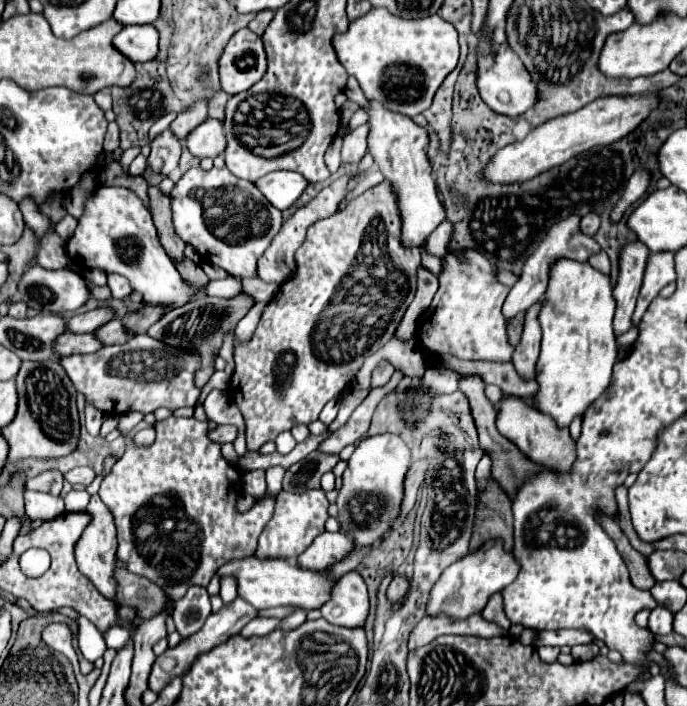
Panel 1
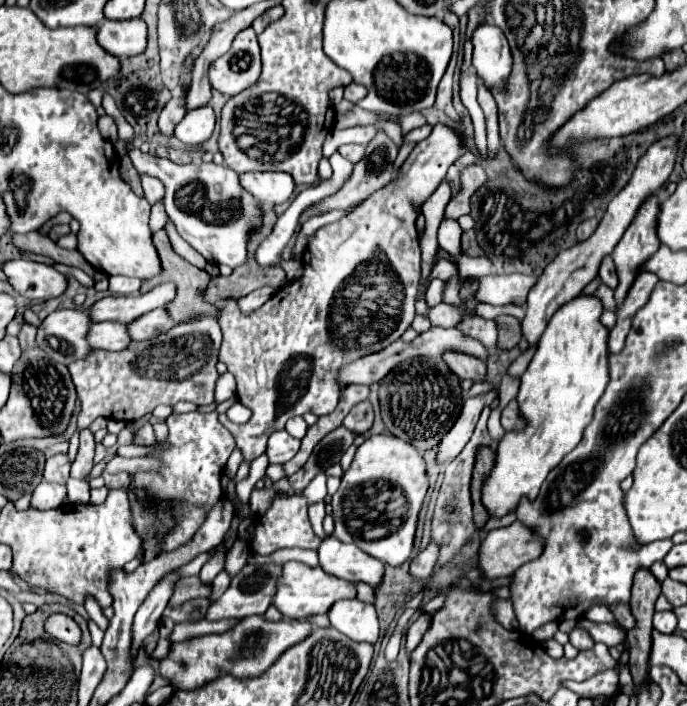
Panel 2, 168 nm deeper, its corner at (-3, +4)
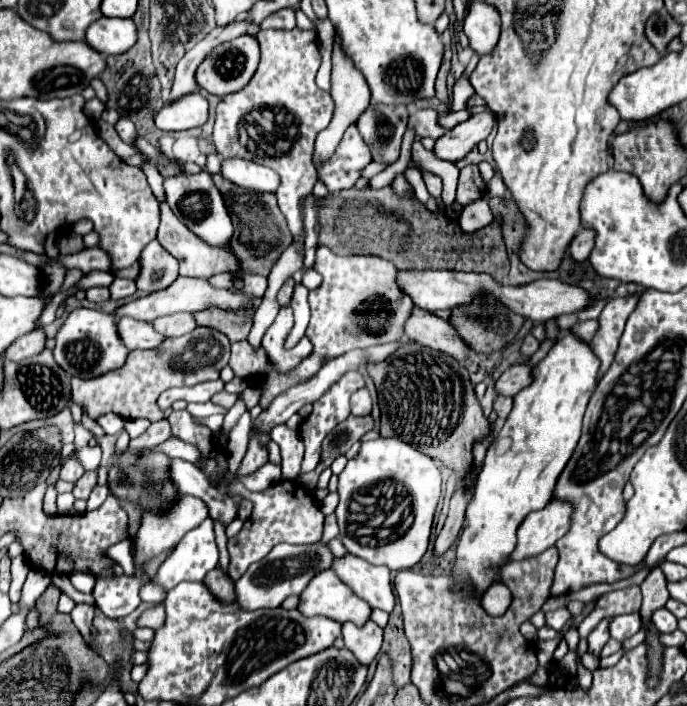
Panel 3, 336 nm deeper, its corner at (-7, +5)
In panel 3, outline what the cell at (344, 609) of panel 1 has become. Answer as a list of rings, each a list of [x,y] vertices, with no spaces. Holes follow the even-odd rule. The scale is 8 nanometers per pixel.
[[[368,620],[366,624],[358,626],[354,622],[342,624],[342,636],[348,650],[352,650],[362,664],[370,664],[382,646],[382,628]]]

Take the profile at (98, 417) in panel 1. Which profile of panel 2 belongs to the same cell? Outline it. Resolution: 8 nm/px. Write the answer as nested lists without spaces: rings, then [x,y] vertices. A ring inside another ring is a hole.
[[[88,429],[80,431],[80,449],[72,463],[72,477],[74,479],[88,479],[90,471],[94,467],[94,435]]]

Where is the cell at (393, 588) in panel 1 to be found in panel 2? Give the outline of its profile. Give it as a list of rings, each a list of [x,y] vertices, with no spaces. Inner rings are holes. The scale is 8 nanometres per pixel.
[[[430,543],[422,553],[418,553],[412,563],[410,563],[410,573],[418,579],[426,579],[430,577],[434,565],[438,561],[438,545],[436,543]]]

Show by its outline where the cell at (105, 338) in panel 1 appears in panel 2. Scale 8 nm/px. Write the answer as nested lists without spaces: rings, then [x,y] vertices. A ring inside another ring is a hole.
[[[154,309],[146,315],[142,315],[140,319],[132,321],[128,325],[130,337],[132,341],[146,341],[146,339],[154,339],[166,331],[170,331],[176,323],[170,319],[166,309]]]

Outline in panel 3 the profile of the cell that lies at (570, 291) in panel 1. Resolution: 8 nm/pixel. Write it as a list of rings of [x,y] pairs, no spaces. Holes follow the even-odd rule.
[[[566,330],[564,334],[558,336],[558,340],[548,350],[544,360],[540,360],[534,366],[532,384],[522,388],[514,396],[514,408],[506,418],[504,428],[500,430],[500,434],[486,452],[482,470],[476,480],[474,498],[470,500],[466,510],[466,526],[456,544],[456,564],[452,576],[458,578],[460,582],[464,578],[472,578],[476,596],[480,596],[492,584],[492,580],[498,580],[498,568],[506,564],[510,552],[516,548],[516,528],[520,526],[520,522],[530,512],[542,510],[550,502],[554,484],[578,444],[582,418],[598,384],[598,370],[600,370],[600,362],[594,350],[590,348],[590,344],[580,336],[576,336],[572,330]]]

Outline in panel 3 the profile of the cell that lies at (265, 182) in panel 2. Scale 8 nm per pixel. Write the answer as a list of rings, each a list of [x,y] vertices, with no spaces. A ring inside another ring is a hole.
[[[240,158],[224,160],[222,176],[228,178],[232,184],[238,184],[254,192],[276,192],[280,186],[280,176],[274,170]]]

